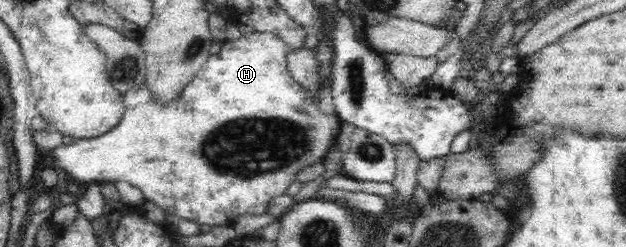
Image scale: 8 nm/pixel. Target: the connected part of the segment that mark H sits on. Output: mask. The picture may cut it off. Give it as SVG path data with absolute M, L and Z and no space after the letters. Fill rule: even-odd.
M252 32L243 35L234 41L225 41L218 55L209 55L206 58L205 65L201 71L195 75L195 78L189 82L181 91L181 94L171 102L155 101L150 88L145 82L133 86L122 93L123 105L125 105L123 118L117 126L105 134L98 135L97 138L73 140L69 145L57 146L51 152L51 169L64 170L69 180L83 180L83 182L93 183L95 180L105 180L105 182L125 181L142 190L145 200L155 202L159 208L162 208L167 214L175 214L179 218L196 222L199 226L207 224L211 228L216 226L229 227L244 214L267 214L271 199L275 196L283 196L293 182L296 181L296 174L313 163L323 162L327 157L331 146L335 145L340 133L341 121L334 112L326 114L319 108L319 100L312 100L310 92L305 90L291 76L287 65L287 55L289 54L287 45L275 34L268 32Z

